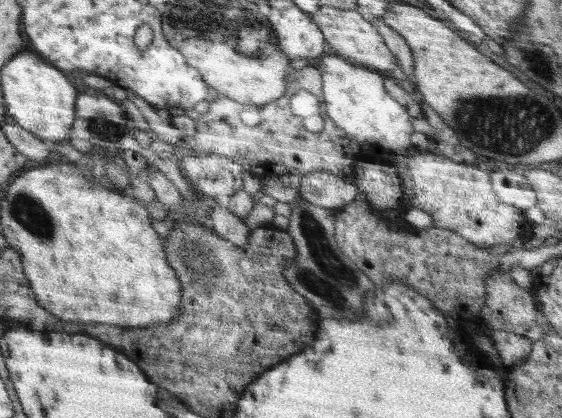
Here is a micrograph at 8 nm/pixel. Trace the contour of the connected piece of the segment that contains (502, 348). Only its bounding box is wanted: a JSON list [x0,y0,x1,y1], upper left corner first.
[489,330,532,369]

